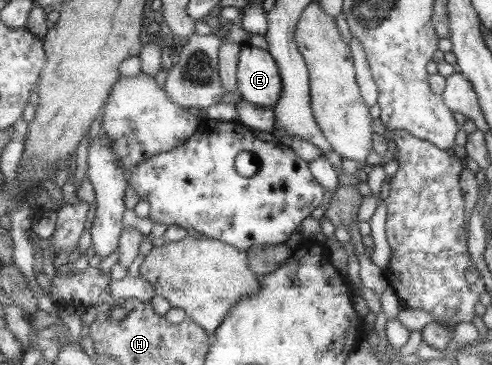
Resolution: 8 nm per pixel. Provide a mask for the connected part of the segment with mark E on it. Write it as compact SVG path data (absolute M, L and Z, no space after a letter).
M250 44L241 47L237 64L237 89L244 101L274 110L283 88L280 69L267 50Z

